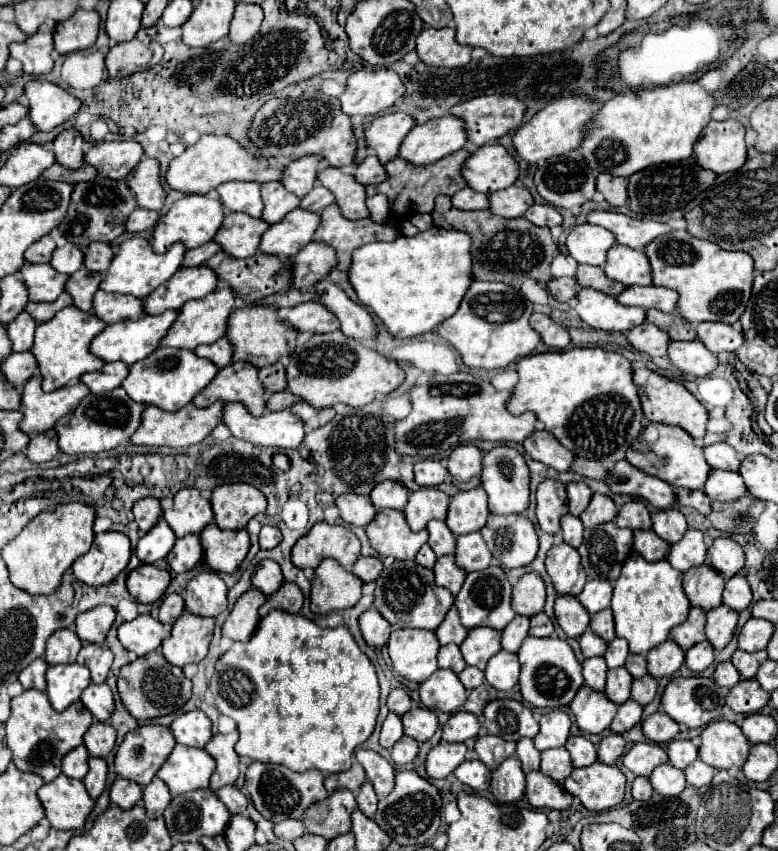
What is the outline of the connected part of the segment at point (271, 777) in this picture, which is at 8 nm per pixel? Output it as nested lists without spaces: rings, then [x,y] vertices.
[[[252,762],[246,770],[246,792],[250,794],[256,810],[270,822],[278,824],[282,820],[288,820],[288,818],[294,818],[294,820],[300,820],[304,810],[326,798],[328,792],[324,788],[324,776],[318,772],[318,770],[308,770],[308,772],[292,772],[288,770],[286,766],[282,764],[264,764],[264,762]]]

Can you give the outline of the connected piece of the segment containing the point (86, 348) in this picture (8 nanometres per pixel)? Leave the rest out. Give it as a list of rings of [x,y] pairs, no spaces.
[[[74,306],[60,310],[50,322],[42,322],[36,330],[36,338],[34,338],[34,346],[32,352],[38,360],[38,368],[40,374],[44,378],[42,388],[46,392],[58,390],[62,386],[66,386],[70,380],[80,378],[80,374],[86,372],[94,372],[100,370],[104,366],[102,358],[94,356],[90,352],[90,342],[106,328],[106,322],[100,322],[100,318],[94,312],[82,312]]]

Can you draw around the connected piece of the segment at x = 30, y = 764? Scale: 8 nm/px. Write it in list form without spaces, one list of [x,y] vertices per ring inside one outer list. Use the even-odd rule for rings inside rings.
[[[26,690],[24,694],[12,698],[12,714],[6,722],[6,744],[10,746],[14,754],[14,764],[22,772],[36,772],[46,782],[54,780],[60,770],[62,756],[70,750],[82,744],[82,736],[92,724],[92,714],[80,704],[70,704],[64,712],[56,712],[46,694],[38,690]]]

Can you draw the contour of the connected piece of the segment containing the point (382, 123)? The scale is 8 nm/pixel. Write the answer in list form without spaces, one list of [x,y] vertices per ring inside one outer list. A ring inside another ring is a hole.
[[[394,112],[386,116],[378,116],[366,130],[366,142],[374,148],[376,156],[382,164],[398,158],[400,146],[408,132],[416,126],[416,120],[410,114]]]

